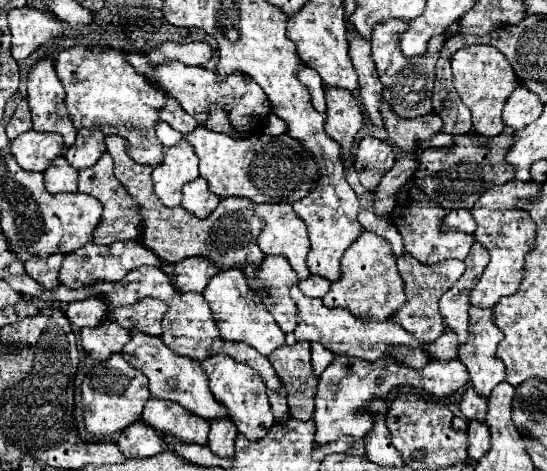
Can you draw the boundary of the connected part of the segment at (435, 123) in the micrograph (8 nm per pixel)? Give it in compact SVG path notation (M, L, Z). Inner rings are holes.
M382 101L382 119L384 119L384 129L388 131L390 143L400 147L406 153L414 153L416 141L430 139L442 127L442 121L436 113L414 117L414 119L402 119L394 113L394 109L386 101Z

